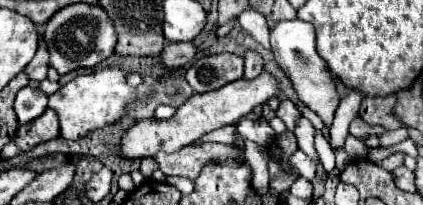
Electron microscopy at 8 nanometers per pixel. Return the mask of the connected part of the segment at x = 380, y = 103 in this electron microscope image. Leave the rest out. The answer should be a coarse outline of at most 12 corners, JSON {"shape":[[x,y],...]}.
{"shape":[[395,95],[365,97],[359,117],[371,125],[403,127],[391,113]]}

